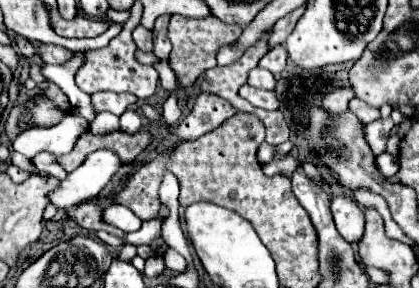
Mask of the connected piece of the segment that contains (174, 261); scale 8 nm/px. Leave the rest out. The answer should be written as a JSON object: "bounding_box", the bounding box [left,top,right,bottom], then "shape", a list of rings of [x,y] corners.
{"bounding_box":[163,248,187,272],"shape":[[[169,248],[163,258],[165,258],[165,264],[167,264],[169,270],[173,270],[173,272],[185,272],[187,270],[187,260],[175,250]]]}

